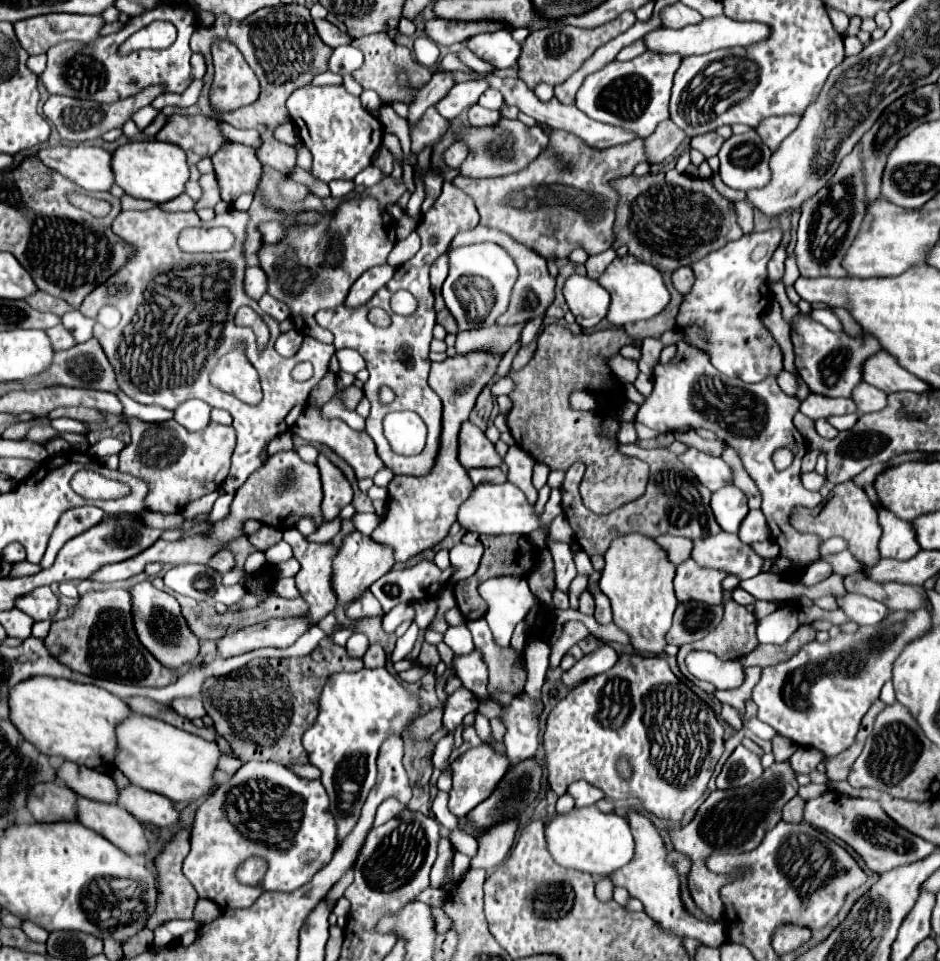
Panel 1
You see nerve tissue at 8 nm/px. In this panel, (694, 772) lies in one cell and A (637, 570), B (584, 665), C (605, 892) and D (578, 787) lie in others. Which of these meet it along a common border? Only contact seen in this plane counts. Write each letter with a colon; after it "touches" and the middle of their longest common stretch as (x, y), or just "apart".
A: touches (648, 654)
B: touches (598, 674)
C: apart
D: touches (590, 784)

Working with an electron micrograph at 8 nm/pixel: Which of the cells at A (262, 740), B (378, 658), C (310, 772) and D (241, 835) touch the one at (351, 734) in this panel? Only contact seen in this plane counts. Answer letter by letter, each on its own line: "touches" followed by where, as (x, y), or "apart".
A: touches (317, 708)
B: touches (375, 668)
C: touches (317, 769)
D: touches (331, 809)

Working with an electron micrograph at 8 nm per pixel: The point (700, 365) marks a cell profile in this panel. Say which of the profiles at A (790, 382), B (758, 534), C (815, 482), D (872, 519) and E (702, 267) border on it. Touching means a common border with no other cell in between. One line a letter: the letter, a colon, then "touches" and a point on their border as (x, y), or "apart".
A: touches (780, 388)
B: touches (766, 521)
C: touches (806, 487)
D: touches (796, 529)
E: touches (721, 372)

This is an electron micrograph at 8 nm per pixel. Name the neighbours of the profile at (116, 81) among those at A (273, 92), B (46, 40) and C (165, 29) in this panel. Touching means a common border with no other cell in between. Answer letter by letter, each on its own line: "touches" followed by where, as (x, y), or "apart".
A: touches (190, 37)
B: touches (72, 41)
C: touches (150, 48)

